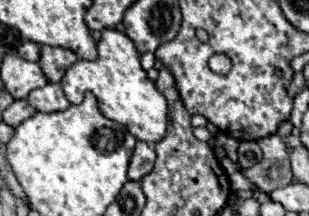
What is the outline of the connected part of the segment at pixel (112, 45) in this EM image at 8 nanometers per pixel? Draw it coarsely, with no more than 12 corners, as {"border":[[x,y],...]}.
{"border":[[104,29],[98,59],[60,81],[70,103],[86,91],[136,139],[164,137],[168,103],[134,43]]}

